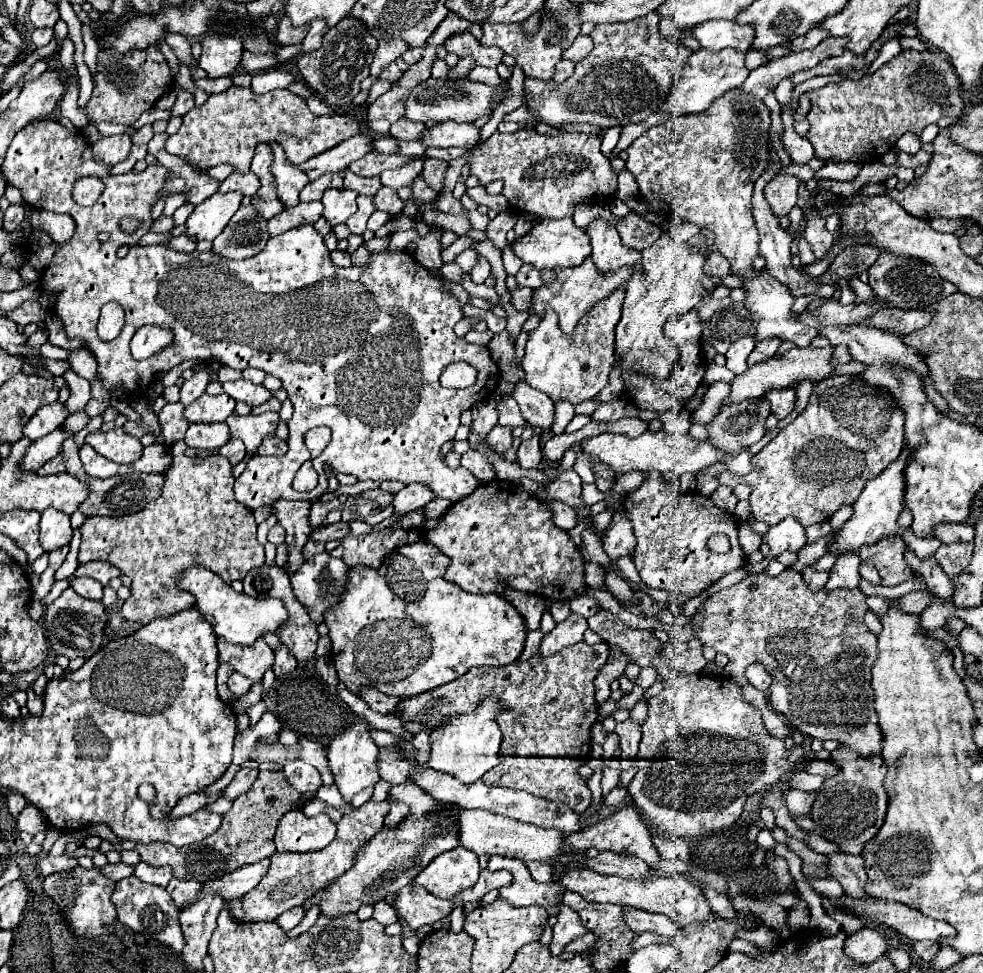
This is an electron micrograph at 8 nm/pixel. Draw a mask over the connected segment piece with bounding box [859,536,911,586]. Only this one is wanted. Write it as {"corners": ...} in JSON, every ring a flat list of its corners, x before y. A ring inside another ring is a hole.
{"corners":[[889,536,873,544,873,548,861,548,859,556,875,564,883,586,897,586,911,578,911,568,907,566,903,552,905,552,903,540,897,536]]}

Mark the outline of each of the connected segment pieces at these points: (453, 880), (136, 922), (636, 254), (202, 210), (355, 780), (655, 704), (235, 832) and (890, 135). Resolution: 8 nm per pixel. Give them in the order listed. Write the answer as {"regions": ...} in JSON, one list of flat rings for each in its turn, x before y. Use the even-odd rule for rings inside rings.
{"regions":[[[455,848,437,856,425,872,415,878,415,884,437,898,451,900,457,892,471,888,477,882,477,876,477,856,465,848]],[[129,876,129,878,121,880,121,882,117,882,117,886,115,886,113,894,111,894,111,902,117,908,121,924,129,926,135,932,149,934,149,936,157,938,159,942,167,944,175,952,183,950,185,940,183,940,181,926,179,926,179,908,173,906,173,898,165,892,165,888,153,886,153,884,143,884,135,876]],[[599,218,585,228,591,244,593,262,601,272,615,272,621,266,637,268,641,260,641,252,635,248,623,246,619,232,611,226,613,226,611,222]],[[227,192,227,194,213,194,203,204,195,206,193,214,187,220,187,236,197,240,213,240,217,238,223,228,229,224,231,216,239,210,243,200,241,192]],[[359,716,359,722,355,722,345,732,335,736,335,740,329,744,329,750,327,750,329,768,331,768,333,776,335,776,335,784,337,784,339,792,341,792,341,796,347,802,351,802,351,796,357,794,359,790,379,782,377,754,379,754,379,746,371,738,371,726,363,716]],[[601,610,591,616,589,628,597,632,605,644,627,654,631,664,641,668,653,666,657,678,665,684,663,690,647,702,649,716,643,730,649,732,643,734,637,754,637,758,657,760,641,760,627,788,645,822,653,824,659,832,663,832,659,824,665,826,667,834,681,838,699,838,725,830,739,820,747,796,773,788,785,774,809,760,803,746,787,750,781,738,773,738,767,732,761,712,741,698,741,688,727,676,683,674,673,670,667,666,673,658,669,642,659,642,649,630,629,628,611,612]],[[259,772,259,778,255,784,233,802,233,808,223,816,223,822,219,830,205,838,201,844,191,844,185,848,175,848,171,844,137,844,137,852,143,862,149,866,171,866,173,876,181,880,197,880,197,882,209,882,217,880,245,864,253,864,257,860,269,858,275,852,273,846,273,834,277,828,277,820,295,808,297,800,301,800,301,794,289,784,283,772]],[[903,50,861,80,831,82,807,92,807,96,811,100,807,114,811,130,807,138,815,148,815,156,825,162,879,162,905,132,921,134,923,128,937,122,947,108,955,108,955,116,961,116,965,108,959,96,959,78,947,54,933,50]]]}

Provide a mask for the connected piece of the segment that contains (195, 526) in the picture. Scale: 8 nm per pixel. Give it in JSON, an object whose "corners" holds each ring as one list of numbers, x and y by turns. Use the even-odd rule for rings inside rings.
{"corners":[[180,440,171,446,173,464,165,472,165,486,161,498,155,502,149,502,147,508,143,508,137,514,121,516,121,518,103,518,93,516,89,518,81,528,81,548,79,548,79,564,91,562,91,560,105,560,113,566,117,566,125,576,133,580,133,602,123,604,123,616,127,620,147,624,155,618,173,616,177,612,189,610,195,604,195,596,189,592,181,592,175,582,177,576,191,568,191,566,207,566,215,574,219,574,227,584,233,580,243,580,249,570,259,568,265,564,265,552,263,546,257,542,257,524,253,520,253,512,239,504,233,496,233,474,231,464,225,456,209,456,209,458,189,458,185,454,187,445]]}

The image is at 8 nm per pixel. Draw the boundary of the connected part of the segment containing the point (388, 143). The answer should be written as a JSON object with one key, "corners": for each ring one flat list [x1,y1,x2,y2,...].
{"corners":[[383,136,383,138,375,138,375,150,377,152,399,152,399,142,395,138,389,138,389,136]]}

